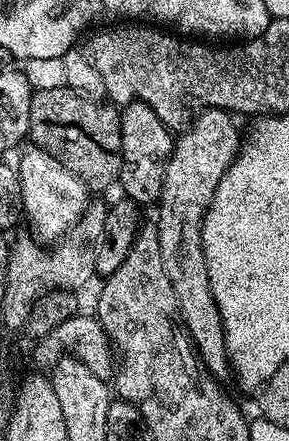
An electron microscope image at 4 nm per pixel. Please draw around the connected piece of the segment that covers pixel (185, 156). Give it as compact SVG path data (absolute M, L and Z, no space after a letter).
M206 109L198 111L192 117L189 128L174 139L171 148L171 158L163 173L163 191L157 203L159 209L159 243L161 244L161 260L165 264L165 276L169 276L169 284L173 286L175 297L175 309L177 317L187 336L199 355L208 374L216 379L223 380L228 377L229 363L227 360L227 349L223 336L223 325L217 304L211 295L209 288L209 276L205 268L205 256L203 255L203 217L213 200L213 192L217 192L217 184L221 184L221 176L229 168L229 164L238 154L241 145L241 130L235 127L236 119L228 111Z

